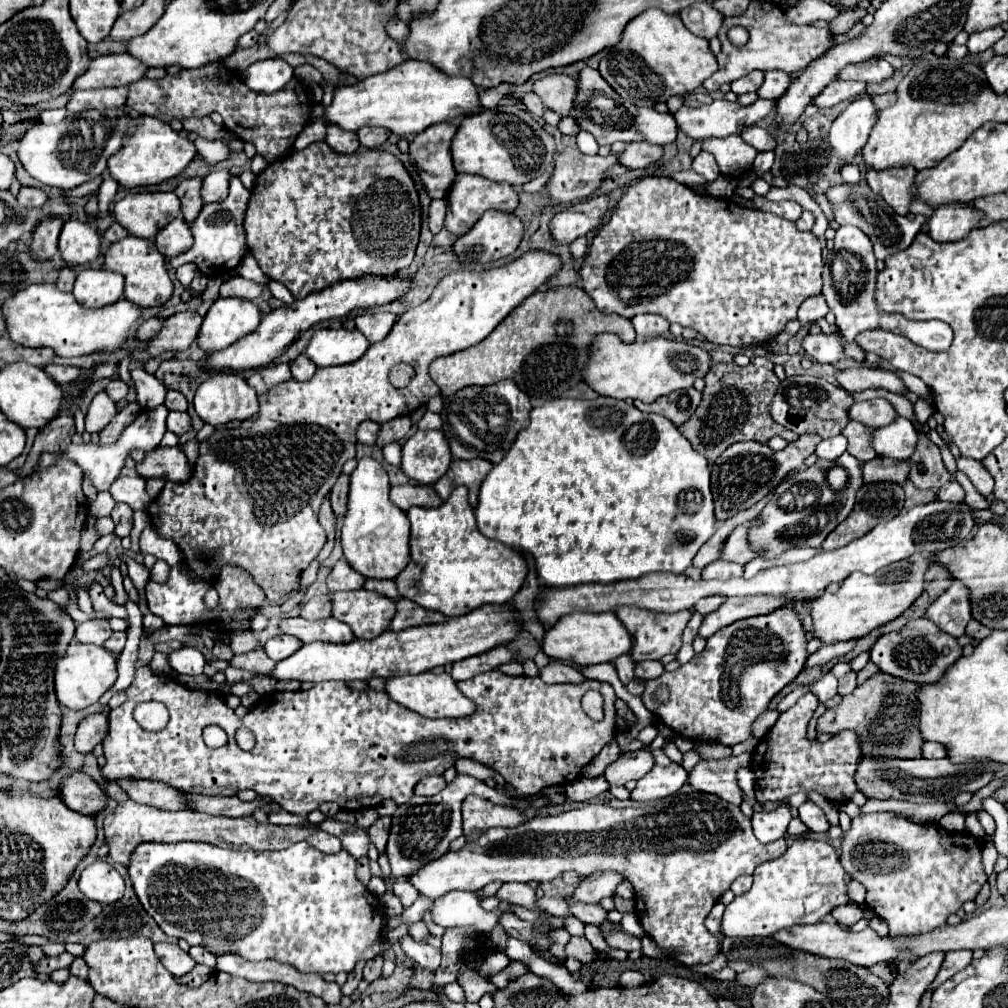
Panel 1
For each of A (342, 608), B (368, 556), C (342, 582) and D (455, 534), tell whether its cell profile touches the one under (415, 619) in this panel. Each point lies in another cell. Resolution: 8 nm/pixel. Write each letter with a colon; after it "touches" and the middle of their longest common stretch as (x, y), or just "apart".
A: touches (394, 615)
B: apart
C: apart
D: touches (424, 607)

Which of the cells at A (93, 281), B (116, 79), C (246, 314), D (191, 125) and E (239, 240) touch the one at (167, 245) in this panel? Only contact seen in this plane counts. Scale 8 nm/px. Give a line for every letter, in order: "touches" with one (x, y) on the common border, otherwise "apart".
A: apart
B: apart
C: apart
D: apart
E: touches (189, 248)

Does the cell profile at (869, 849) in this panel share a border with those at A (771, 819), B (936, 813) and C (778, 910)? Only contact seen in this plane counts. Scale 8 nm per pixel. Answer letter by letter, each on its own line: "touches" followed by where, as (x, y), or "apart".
A: apart
B: touches (900, 813)
C: touches (842, 867)

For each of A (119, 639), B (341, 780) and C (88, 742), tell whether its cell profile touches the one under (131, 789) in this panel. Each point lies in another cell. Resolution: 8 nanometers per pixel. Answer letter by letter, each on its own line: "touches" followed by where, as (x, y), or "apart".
A: apart
B: touches (152, 780)
C: apart

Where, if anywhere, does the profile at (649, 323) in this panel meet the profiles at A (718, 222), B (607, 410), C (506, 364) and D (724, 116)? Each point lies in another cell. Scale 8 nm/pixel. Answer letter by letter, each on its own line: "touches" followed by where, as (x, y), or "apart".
A: touches (652, 313)
B: apart
C: touches (634, 328)
D: apart

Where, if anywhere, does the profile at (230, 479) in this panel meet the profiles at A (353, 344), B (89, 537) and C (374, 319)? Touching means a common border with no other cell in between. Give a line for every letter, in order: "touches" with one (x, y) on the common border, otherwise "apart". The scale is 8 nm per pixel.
A: touches (345, 363)
B: apart
C: touches (388, 333)

